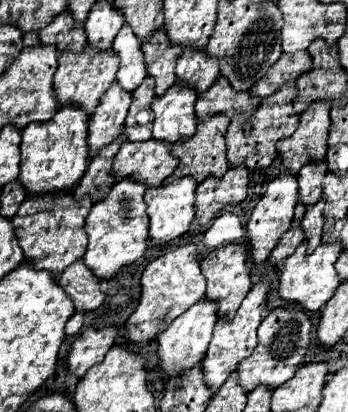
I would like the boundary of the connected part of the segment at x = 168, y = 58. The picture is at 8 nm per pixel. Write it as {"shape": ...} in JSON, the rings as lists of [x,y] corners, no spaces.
{"shape":[[[164,29],[156,31],[150,39],[142,43],[142,53],[144,53],[144,63],[148,69],[148,75],[154,77],[156,95],[164,95],[172,83],[176,83],[176,61],[182,55],[182,49],[176,45],[168,43],[168,35],[164,35]]]}

